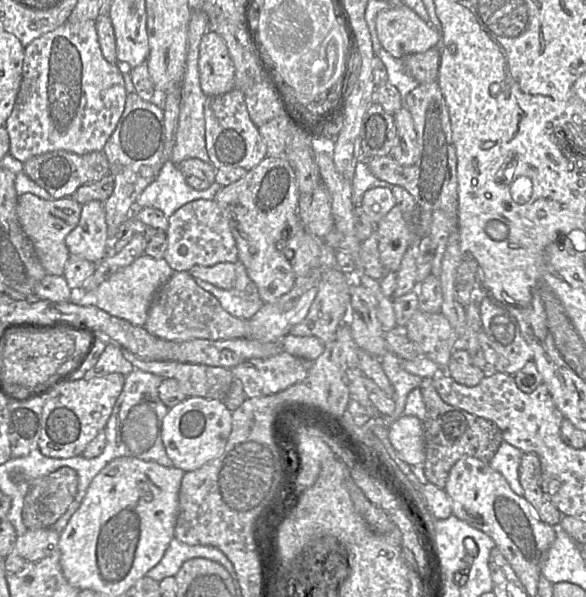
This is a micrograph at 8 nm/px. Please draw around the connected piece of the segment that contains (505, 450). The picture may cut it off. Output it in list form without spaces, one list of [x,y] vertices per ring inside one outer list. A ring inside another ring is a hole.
[[[503,441],[494,457],[488,462],[489,466],[499,472],[508,482],[510,488],[518,496],[524,495],[519,481],[519,465],[523,452]]]

